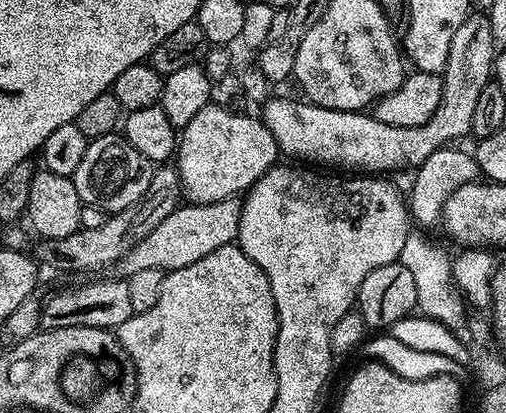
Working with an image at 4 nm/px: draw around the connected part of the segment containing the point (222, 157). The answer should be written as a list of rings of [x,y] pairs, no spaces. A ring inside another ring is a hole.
[[[209,102],[205,108],[198,110],[198,114],[190,118],[190,122],[178,136],[175,159],[180,160],[180,164],[178,163],[180,187],[183,199],[189,204],[209,204],[219,200],[230,200],[247,193],[248,189],[253,188],[258,182],[258,178],[262,178],[262,174],[276,167],[278,157],[281,155],[274,134],[264,124],[263,119],[256,117],[255,120],[244,112],[231,112],[230,109],[216,103]]]

